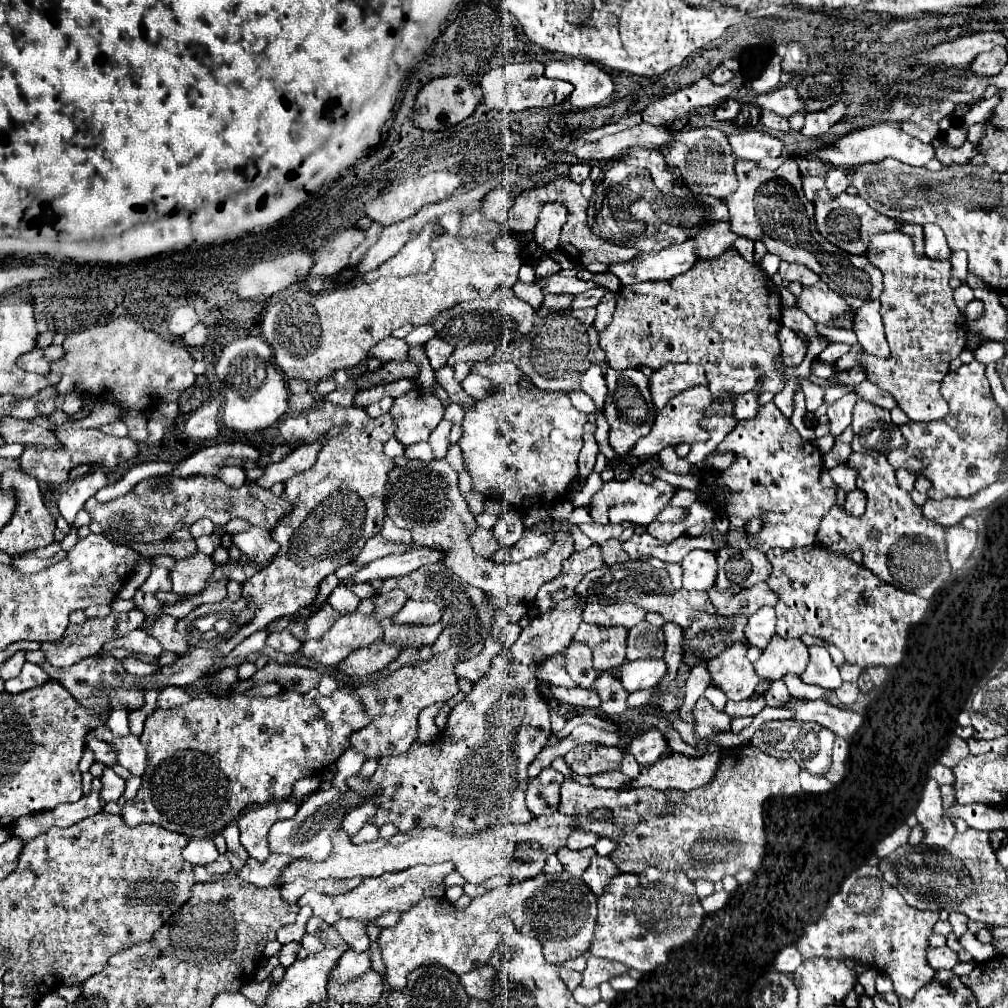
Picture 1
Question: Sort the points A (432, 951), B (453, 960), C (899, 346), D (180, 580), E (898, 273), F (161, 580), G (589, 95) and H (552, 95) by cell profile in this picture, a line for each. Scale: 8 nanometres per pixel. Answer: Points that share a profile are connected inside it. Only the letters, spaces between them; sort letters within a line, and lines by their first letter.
A B
C E
D
F
G
H

